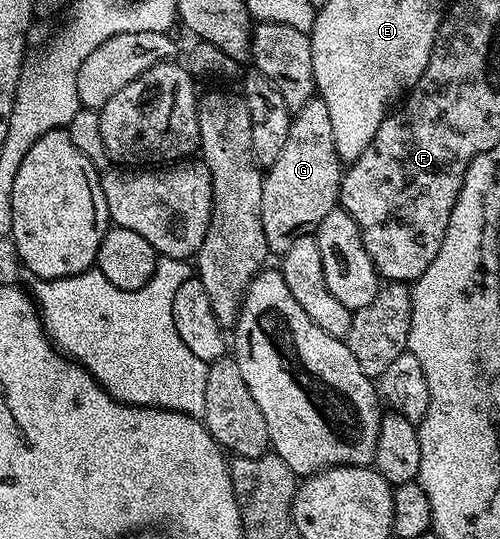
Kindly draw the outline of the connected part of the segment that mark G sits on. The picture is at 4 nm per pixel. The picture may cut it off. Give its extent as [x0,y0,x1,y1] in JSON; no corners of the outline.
[262,95,342,255]

